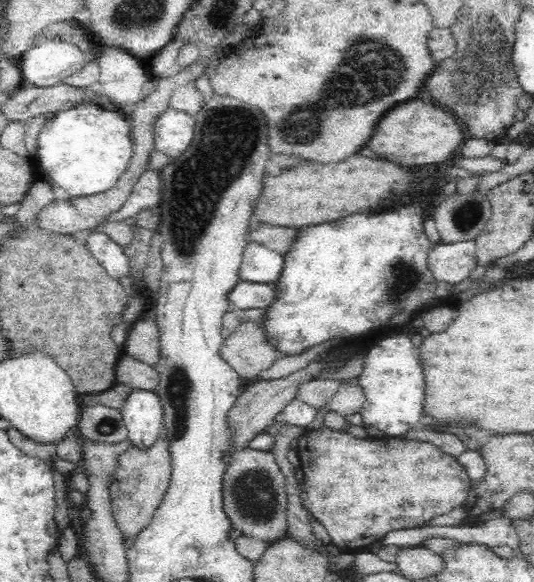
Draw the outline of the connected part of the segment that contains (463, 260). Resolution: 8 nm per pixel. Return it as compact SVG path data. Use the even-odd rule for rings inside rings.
M476 238L458 243L436 244L430 250L427 259L432 277L451 284L466 279L476 266L474 262L476 248Z

